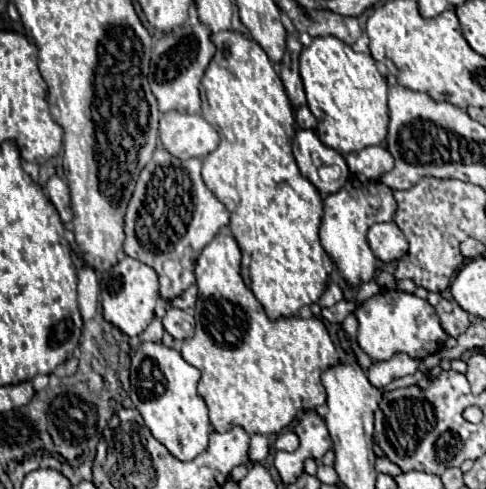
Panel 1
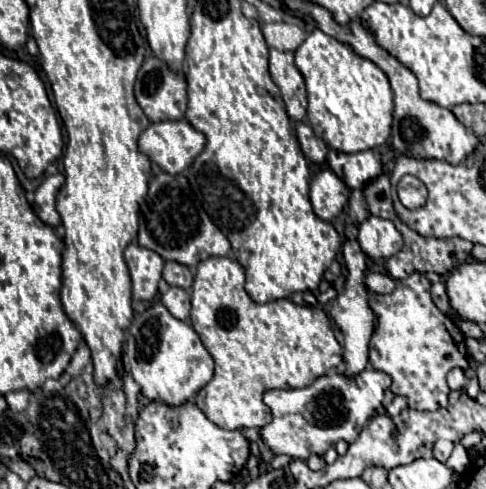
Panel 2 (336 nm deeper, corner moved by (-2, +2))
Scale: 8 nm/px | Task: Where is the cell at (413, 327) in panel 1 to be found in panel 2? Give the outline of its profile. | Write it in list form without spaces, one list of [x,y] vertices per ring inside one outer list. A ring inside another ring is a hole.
[[[415,272],[403,280],[391,294],[371,294],[369,304],[375,312],[375,330],[369,340],[369,362],[375,370],[391,376],[391,392],[409,398],[415,410],[437,410],[447,406],[449,386],[445,374],[453,368],[467,368],[469,354],[465,336],[457,324],[443,314],[431,300],[431,282],[425,274]]]

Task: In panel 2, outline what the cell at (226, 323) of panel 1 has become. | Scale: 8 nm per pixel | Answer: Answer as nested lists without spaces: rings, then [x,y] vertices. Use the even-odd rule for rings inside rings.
[[[209,256],[197,268],[191,298],[191,326],[199,334],[205,350],[215,360],[213,380],[197,394],[195,402],[211,422],[227,430],[263,428],[267,422],[271,422],[271,412],[263,404],[265,390],[309,386],[317,378],[337,370],[337,366],[343,362],[341,346],[335,340],[335,332],[323,310],[297,306],[287,298],[257,304],[245,292],[243,280],[245,270],[237,260],[227,256]]]

